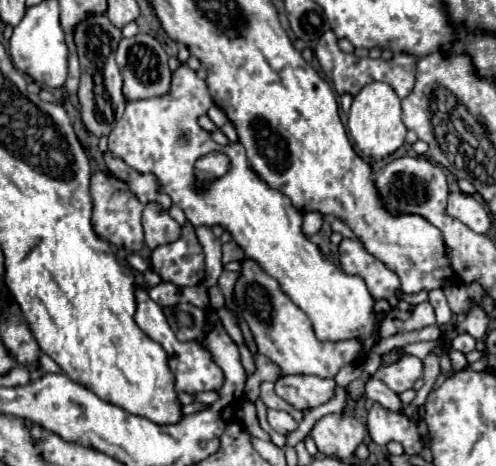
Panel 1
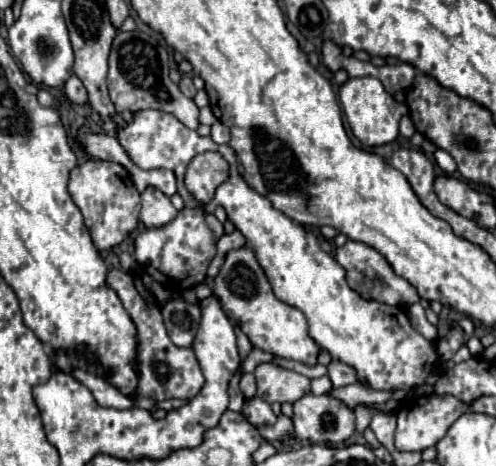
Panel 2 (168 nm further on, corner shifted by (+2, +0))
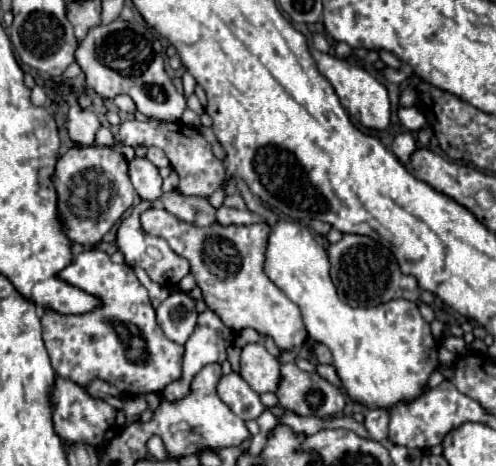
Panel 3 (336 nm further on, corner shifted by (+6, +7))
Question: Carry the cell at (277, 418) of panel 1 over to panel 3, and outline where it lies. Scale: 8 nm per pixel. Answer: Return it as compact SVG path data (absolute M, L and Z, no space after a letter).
M224 374L216 386L220 400L242 420L256 420L264 412L260 396L240 378L240 374Z

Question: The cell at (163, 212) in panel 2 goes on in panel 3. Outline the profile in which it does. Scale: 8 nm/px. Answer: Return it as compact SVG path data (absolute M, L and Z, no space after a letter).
M134 158L128 162L130 180L142 200L156 200L162 194L162 178L158 168L148 158Z

